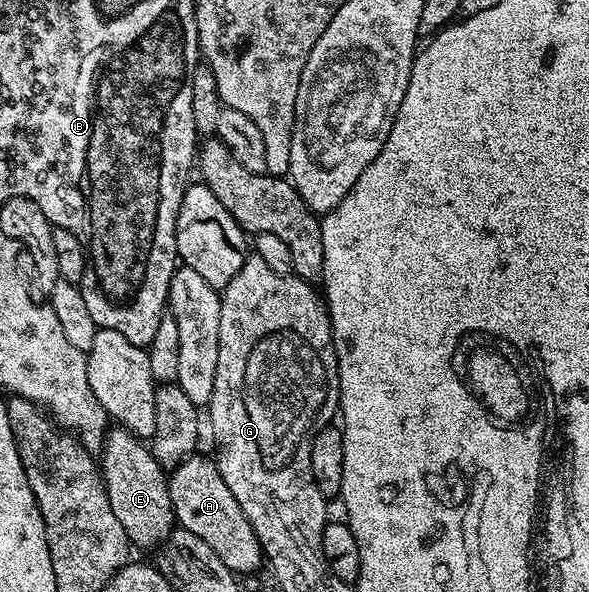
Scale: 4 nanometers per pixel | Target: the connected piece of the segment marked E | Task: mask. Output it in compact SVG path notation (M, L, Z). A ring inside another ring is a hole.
M111 427L100 453L100 471L112 514L116 514L120 526L124 526L131 545L135 549L165 545L166 539L176 527L170 481L167 469L152 455L147 441L138 439L124 427Z

